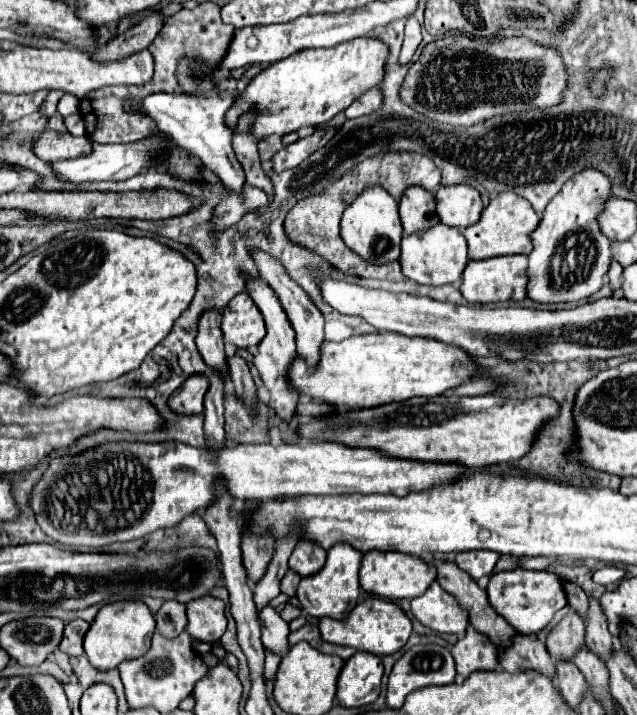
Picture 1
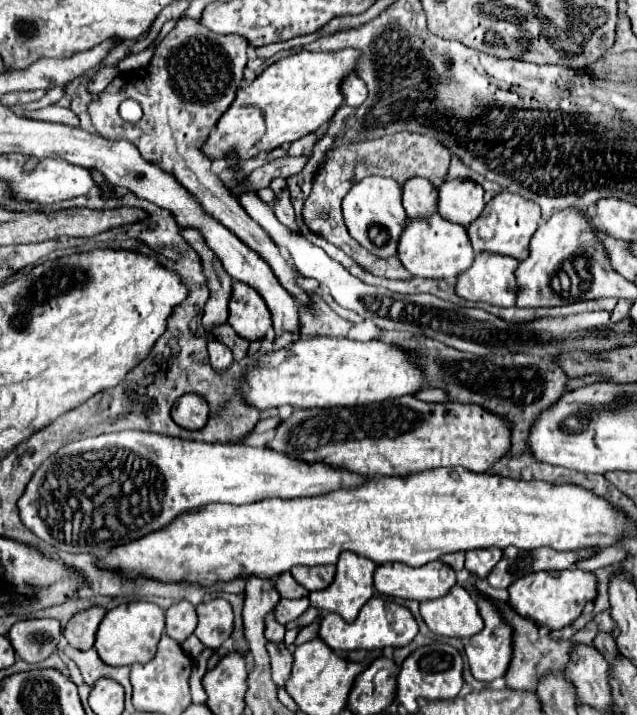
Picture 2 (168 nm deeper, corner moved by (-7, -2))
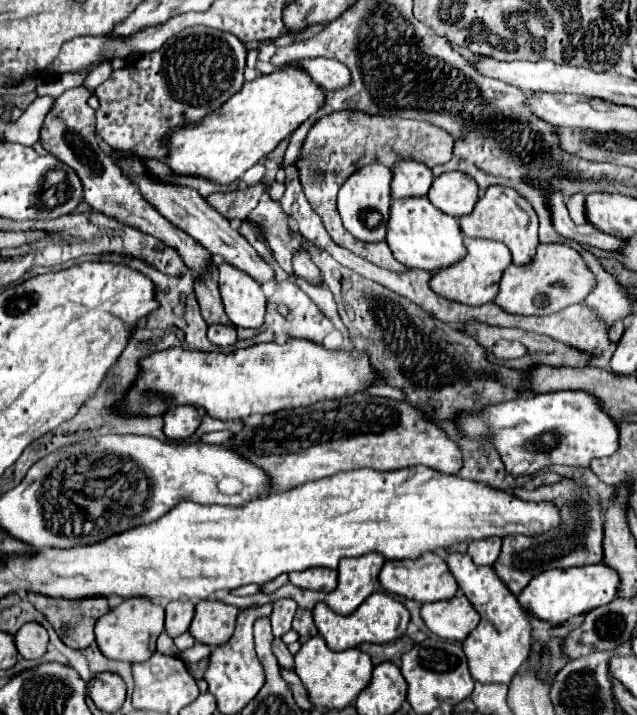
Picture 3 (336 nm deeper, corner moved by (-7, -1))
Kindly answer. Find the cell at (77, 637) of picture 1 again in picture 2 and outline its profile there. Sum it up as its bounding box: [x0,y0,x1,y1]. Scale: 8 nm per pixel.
[64,608,104,650]

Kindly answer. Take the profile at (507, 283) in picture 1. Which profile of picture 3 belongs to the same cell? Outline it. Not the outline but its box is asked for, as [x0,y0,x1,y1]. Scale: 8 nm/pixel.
[430,237,512,305]

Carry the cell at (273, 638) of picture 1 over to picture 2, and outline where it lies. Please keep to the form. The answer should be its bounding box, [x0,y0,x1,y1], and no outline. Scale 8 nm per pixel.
[266,642,292,686]

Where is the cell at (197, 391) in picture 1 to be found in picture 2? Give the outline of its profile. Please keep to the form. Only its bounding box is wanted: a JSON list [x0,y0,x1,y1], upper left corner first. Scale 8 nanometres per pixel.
[172,394,210,430]

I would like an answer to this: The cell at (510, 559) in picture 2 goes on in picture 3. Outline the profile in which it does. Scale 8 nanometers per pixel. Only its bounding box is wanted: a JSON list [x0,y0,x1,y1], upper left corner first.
[494,477,602,595]

